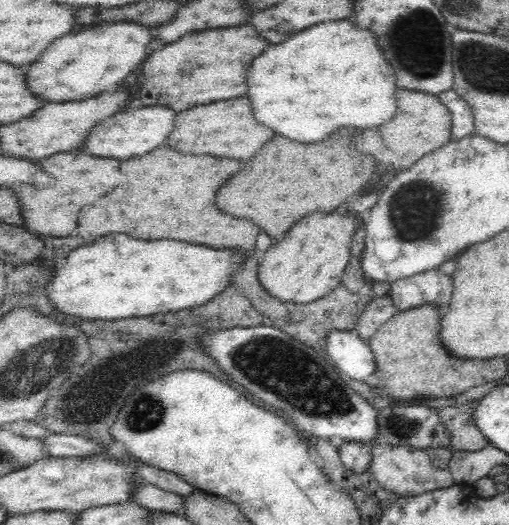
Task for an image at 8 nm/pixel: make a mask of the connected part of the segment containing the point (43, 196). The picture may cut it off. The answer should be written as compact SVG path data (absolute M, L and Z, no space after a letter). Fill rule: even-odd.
M81 146L77 150L60 152L45 158L41 159L41 168L47 172L47 174L51 174L57 182L53 184L53 186L49 186L49 188L33 188L33 194L27 194L27 192L23 192L23 186L21 186L21 192L17 192L17 198L19 198L19 204L21 204L21 212L23 212L24 218L24 226L27 231L37 232L38 234L51 236L55 238L65 238L68 237L75 228L77 228L77 220L79 220L79 212L81 212L81 208L85 208L87 204L93 204L95 202L95 196L105 196L107 192L111 192L115 186L119 186L125 178L123 178L123 174L119 172L119 162L117 160L113 160L113 158L101 158L100 156L93 156L89 154L86 149Z

